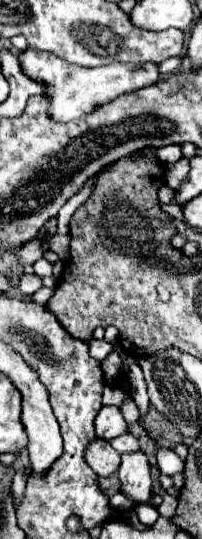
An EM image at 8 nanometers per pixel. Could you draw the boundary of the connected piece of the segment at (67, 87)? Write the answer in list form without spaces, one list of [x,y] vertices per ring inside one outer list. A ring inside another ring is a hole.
[[[26,47],[18,55],[20,67],[24,75],[28,75],[32,81],[46,83],[46,95],[50,99],[50,117],[58,123],[68,123],[76,117],[92,113],[96,105],[104,105],[108,101],[114,101],[122,93],[130,93],[136,89],[142,89],[146,85],[154,85],[160,79],[158,65],[146,63],[146,65],[132,65],[132,63],[110,63],[96,69],[86,69],[80,65],[72,65],[68,61],[62,61],[54,53],[48,51],[36,51],[32,47]]]

